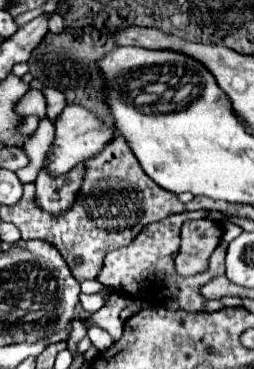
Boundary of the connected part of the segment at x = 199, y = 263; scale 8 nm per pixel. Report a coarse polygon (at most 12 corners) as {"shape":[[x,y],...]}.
{"shape":[[211,219],[185,221],[177,273],[207,271],[223,227]]}

